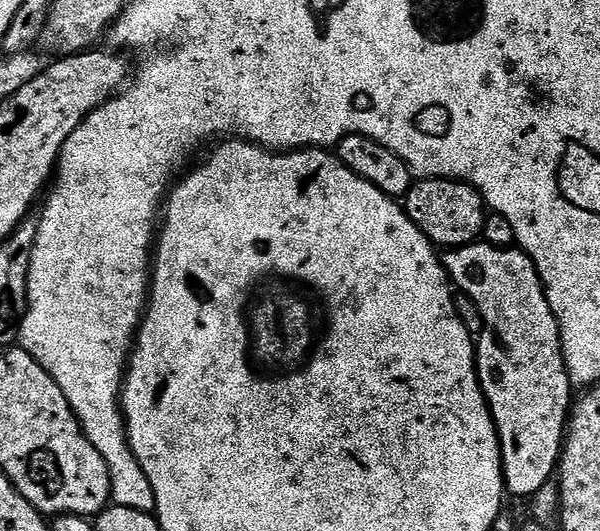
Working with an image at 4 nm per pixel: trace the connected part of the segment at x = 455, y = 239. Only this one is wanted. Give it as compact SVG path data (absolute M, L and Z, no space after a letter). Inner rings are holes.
M443 177L415 180L405 195L404 208L412 223L420 227L426 238L433 241L435 246L447 250L475 244L482 236L488 212L482 194L473 185L468 185L465 181L449 181Z

